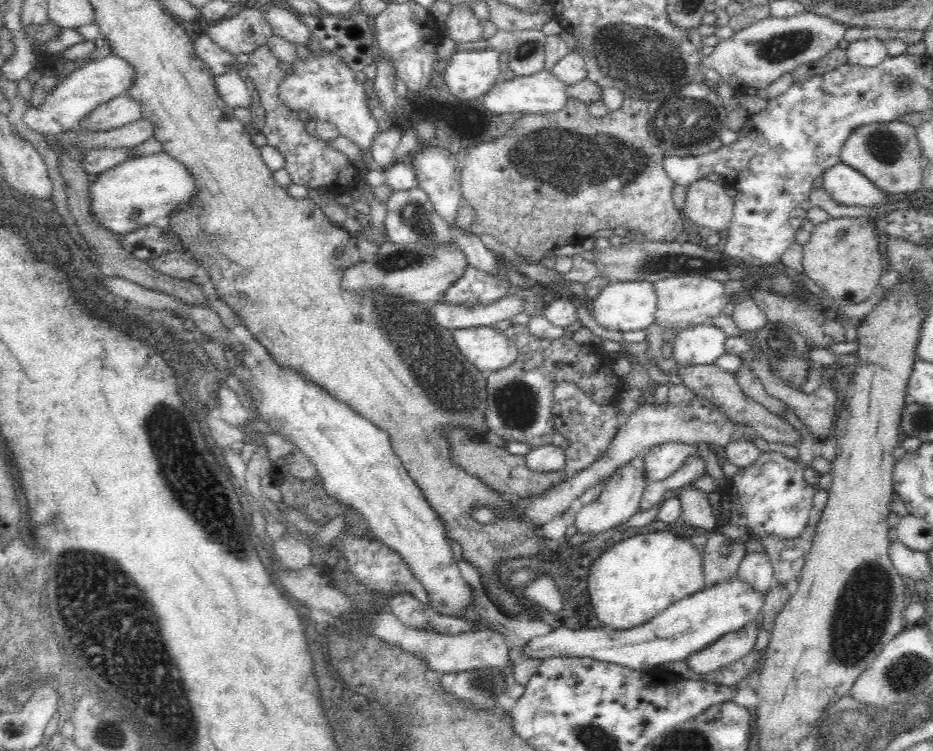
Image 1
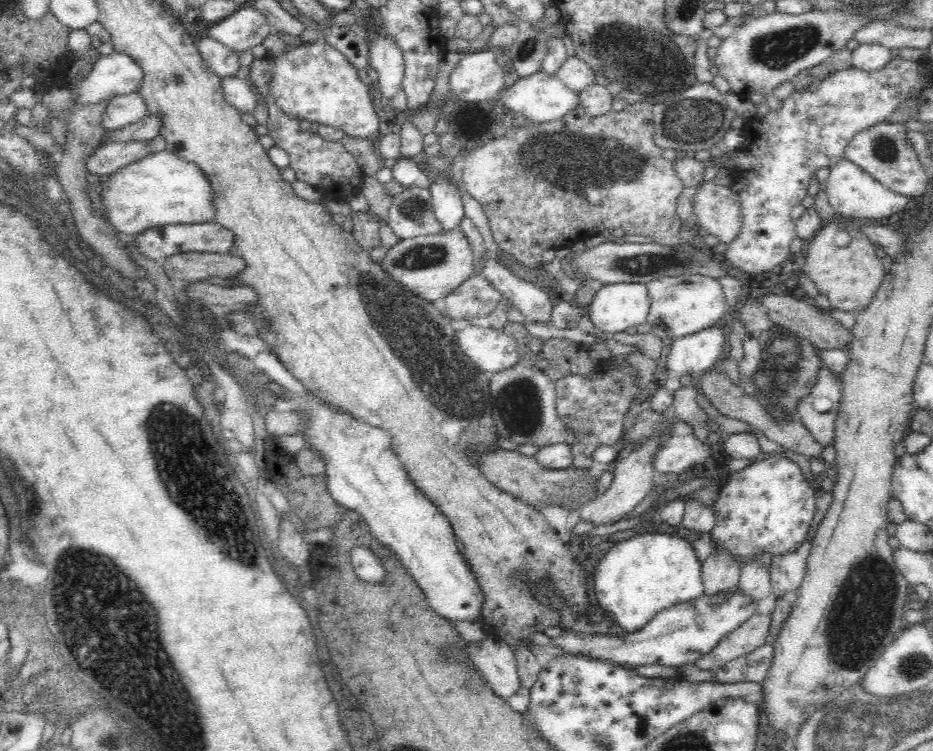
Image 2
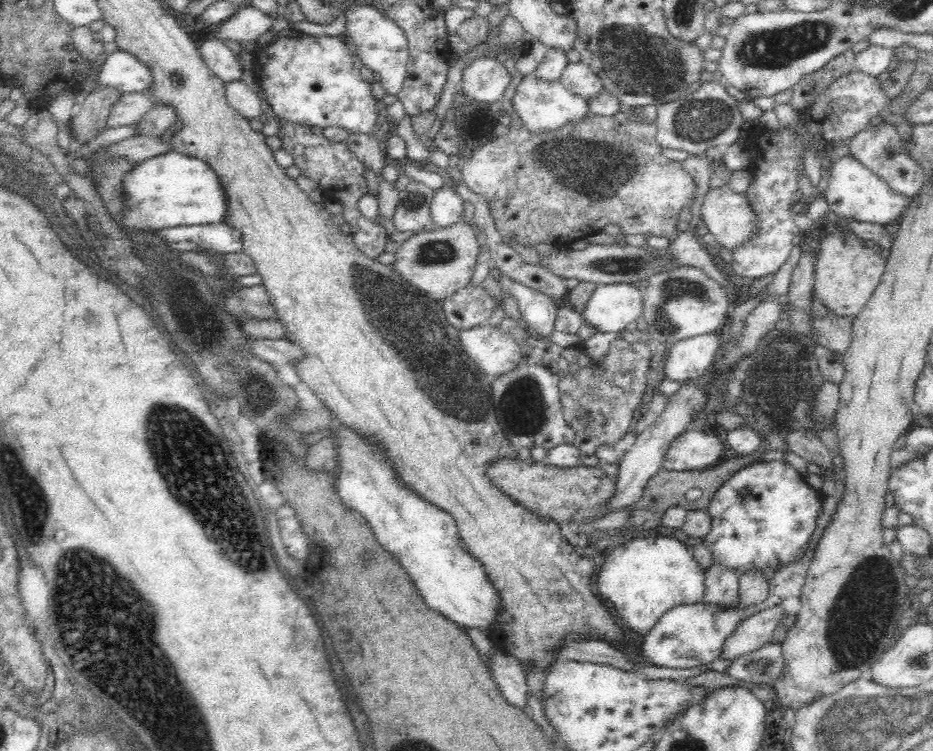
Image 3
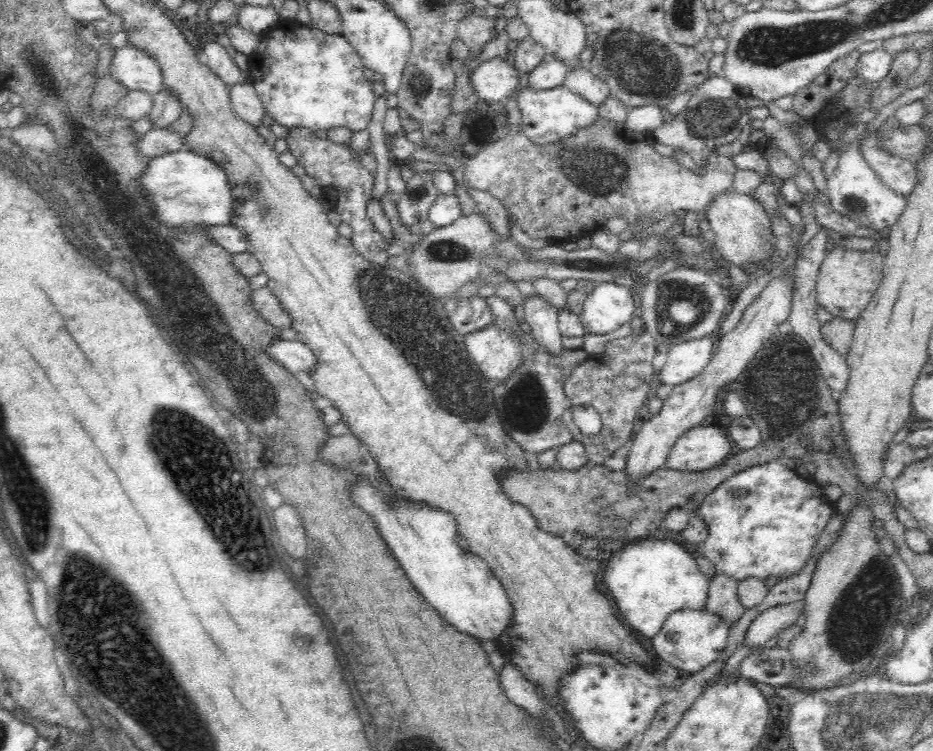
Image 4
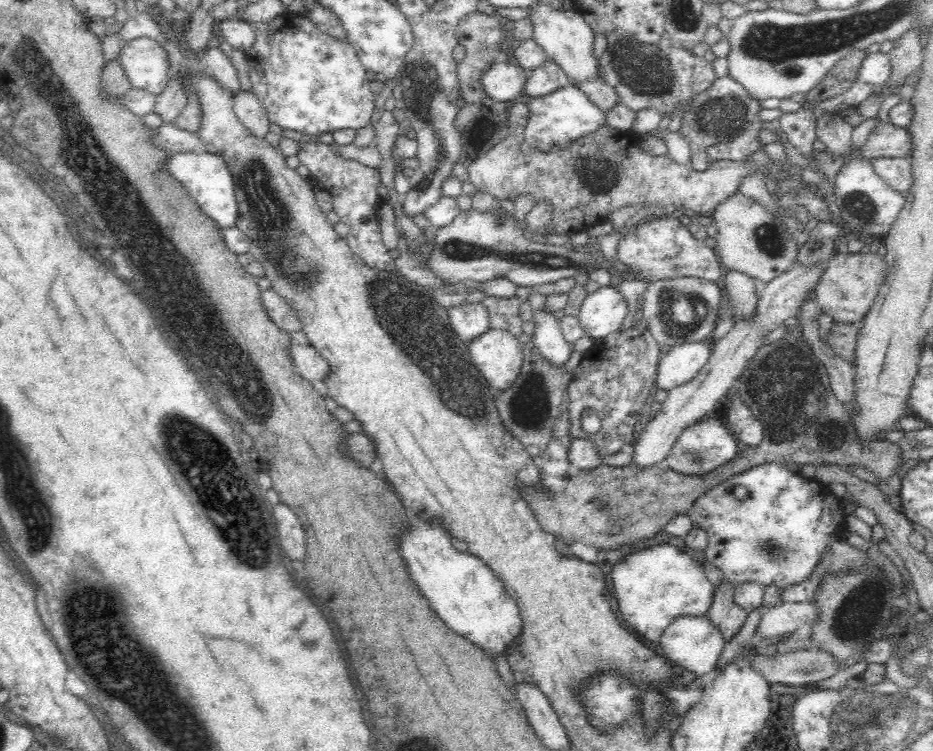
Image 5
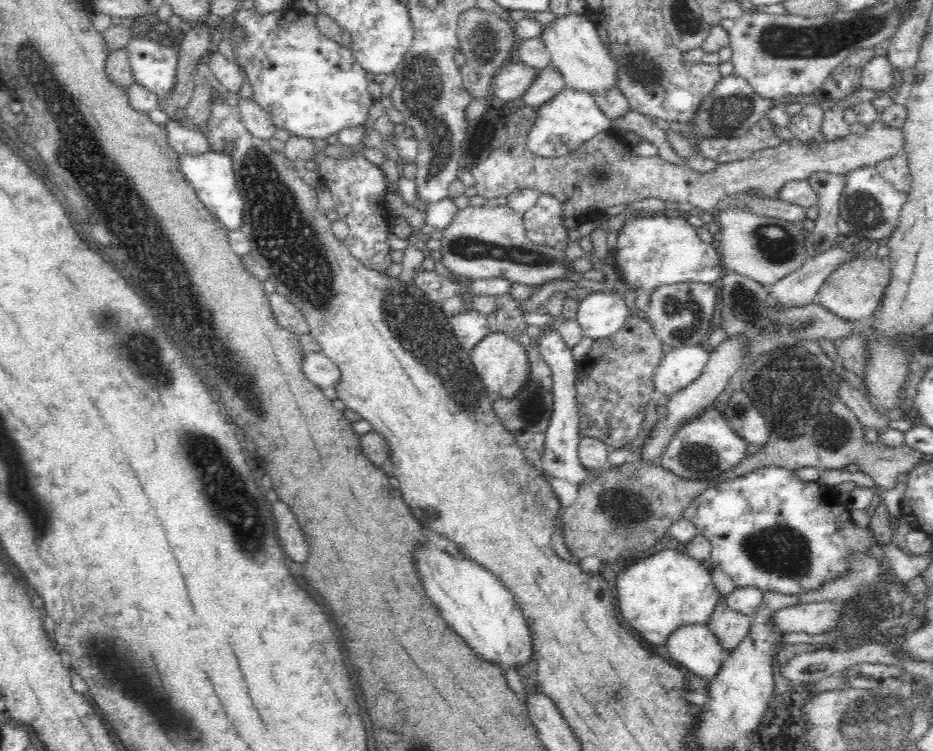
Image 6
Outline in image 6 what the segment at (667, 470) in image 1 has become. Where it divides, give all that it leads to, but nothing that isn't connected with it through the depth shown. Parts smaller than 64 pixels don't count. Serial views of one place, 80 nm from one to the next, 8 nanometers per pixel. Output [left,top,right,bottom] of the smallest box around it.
[659,406,752,480]

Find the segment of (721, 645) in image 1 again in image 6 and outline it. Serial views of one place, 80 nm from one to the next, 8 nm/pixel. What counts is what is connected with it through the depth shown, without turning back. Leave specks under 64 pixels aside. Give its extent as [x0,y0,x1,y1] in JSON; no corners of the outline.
[770,601,840,634]

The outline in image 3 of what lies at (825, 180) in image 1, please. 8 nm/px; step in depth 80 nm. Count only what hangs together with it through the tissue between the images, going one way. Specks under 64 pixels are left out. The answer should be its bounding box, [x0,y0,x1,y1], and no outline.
[825,154,909,227]

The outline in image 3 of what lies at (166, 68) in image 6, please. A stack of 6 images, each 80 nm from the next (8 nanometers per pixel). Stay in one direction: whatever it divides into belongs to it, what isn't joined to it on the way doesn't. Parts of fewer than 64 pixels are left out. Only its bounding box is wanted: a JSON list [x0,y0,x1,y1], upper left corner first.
[94,50,152,94]

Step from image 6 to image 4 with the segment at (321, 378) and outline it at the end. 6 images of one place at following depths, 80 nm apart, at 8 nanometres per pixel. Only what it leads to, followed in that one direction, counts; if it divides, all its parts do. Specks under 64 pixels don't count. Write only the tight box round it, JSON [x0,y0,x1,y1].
[266,340,316,390]

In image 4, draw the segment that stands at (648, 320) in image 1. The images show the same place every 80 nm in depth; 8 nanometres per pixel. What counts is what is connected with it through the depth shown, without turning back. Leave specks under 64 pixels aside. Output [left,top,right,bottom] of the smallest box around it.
[579,282,638,334]

